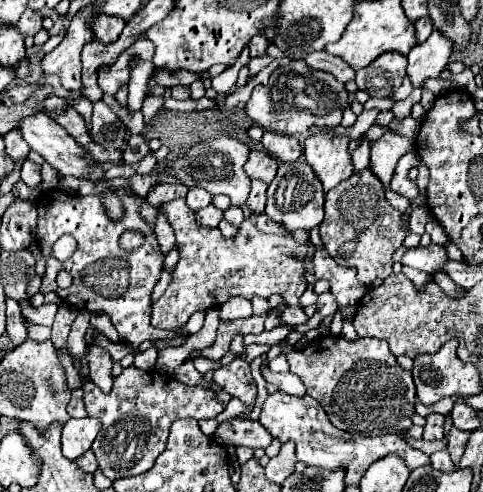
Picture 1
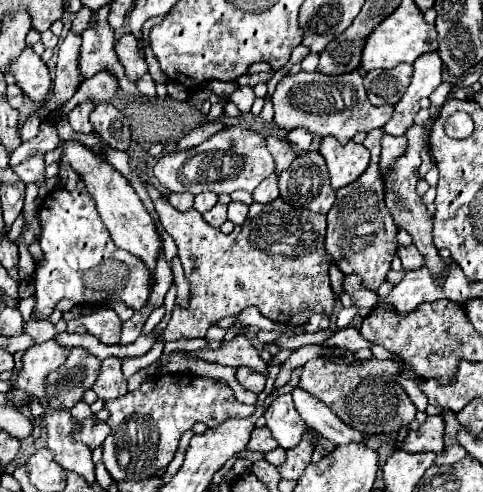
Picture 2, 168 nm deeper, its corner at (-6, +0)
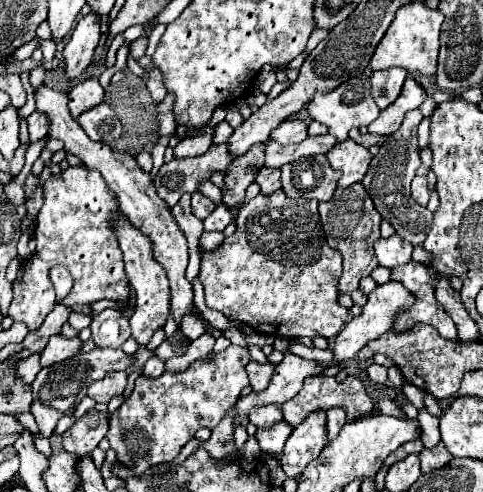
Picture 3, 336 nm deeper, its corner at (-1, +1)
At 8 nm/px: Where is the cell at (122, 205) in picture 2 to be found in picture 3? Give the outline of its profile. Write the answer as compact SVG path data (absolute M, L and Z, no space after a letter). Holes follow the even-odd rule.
M119 219L119 225L115 225L115 233L119 235L119 245L123 251L123 261L125 261L125 273L127 279L131 283L131 287L135 289L135 313L131 315L129 323L131 323L131 331L133 331L133 339L139 345L147 345L153 337L155 331L163 329L167 319L169 319L169 301L171 301L171 291L169 291L169 279L163 271L163 267L159 267L159 263L155 263L153 255L151 255L151 241L135 227L131 227L131 223L127 219Z

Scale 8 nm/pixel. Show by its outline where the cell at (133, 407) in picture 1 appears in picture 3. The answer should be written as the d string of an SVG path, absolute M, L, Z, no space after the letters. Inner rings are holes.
M229 345L225 351L191 363L185 371L165 371L161 377L139 375L131 397L111 413L107 439L117 451L117 461L137 475L157 463L173 461L197 429L215 425L237 403L243 387L249 385L245 365L251 361L249 349Z

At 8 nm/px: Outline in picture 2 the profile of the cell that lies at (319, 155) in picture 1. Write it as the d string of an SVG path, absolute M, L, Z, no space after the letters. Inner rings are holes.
M324 136L320 140L318 152L326 160L334 190L340 190L354 182L370 162L370 152L362 144L356 144L354 140L340 144L334 136Z

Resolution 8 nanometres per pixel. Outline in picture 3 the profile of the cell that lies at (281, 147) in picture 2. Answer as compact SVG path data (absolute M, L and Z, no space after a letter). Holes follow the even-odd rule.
M283 121L273 133L271 139L281 143L281 145L291 145L291 143L301 143L307 139L307 125L303 121Z

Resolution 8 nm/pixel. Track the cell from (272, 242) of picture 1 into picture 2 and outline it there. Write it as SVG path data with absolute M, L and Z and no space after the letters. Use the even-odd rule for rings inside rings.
M140 160L140 164L136 166L136 174L144 184L144 188L148 190L164 230L174 238L178 246L178 256L182 260L184 274L190 284L188 306L182 308L180 304L176 304L168 326L160 334L154 332L146 336L140 334L138 340L128 346L102 344L90 332L86 334L60 332L54 336L60 344L68 348L84 346L90 354L94 354L100 360L108 356L124 358L146 354L158 340L170 342L180 338L204 338L206 330L214 322L226 316L234 316L246 306L256 306L270 320L290 326L306 324L312 312L324 312L328 316L332 314L334 294L330 294L332 288L328 288L330 286L328 262L332 258L324 250L324 234L326 234L324 214L294 208L286 204L282 198L276 198L266 206L254 202L250 206L246 222L242 226L234 226L232 234L224 234L220 229L212 228L194 208L184 212L172 208L168 196L150 182L144 160Z

